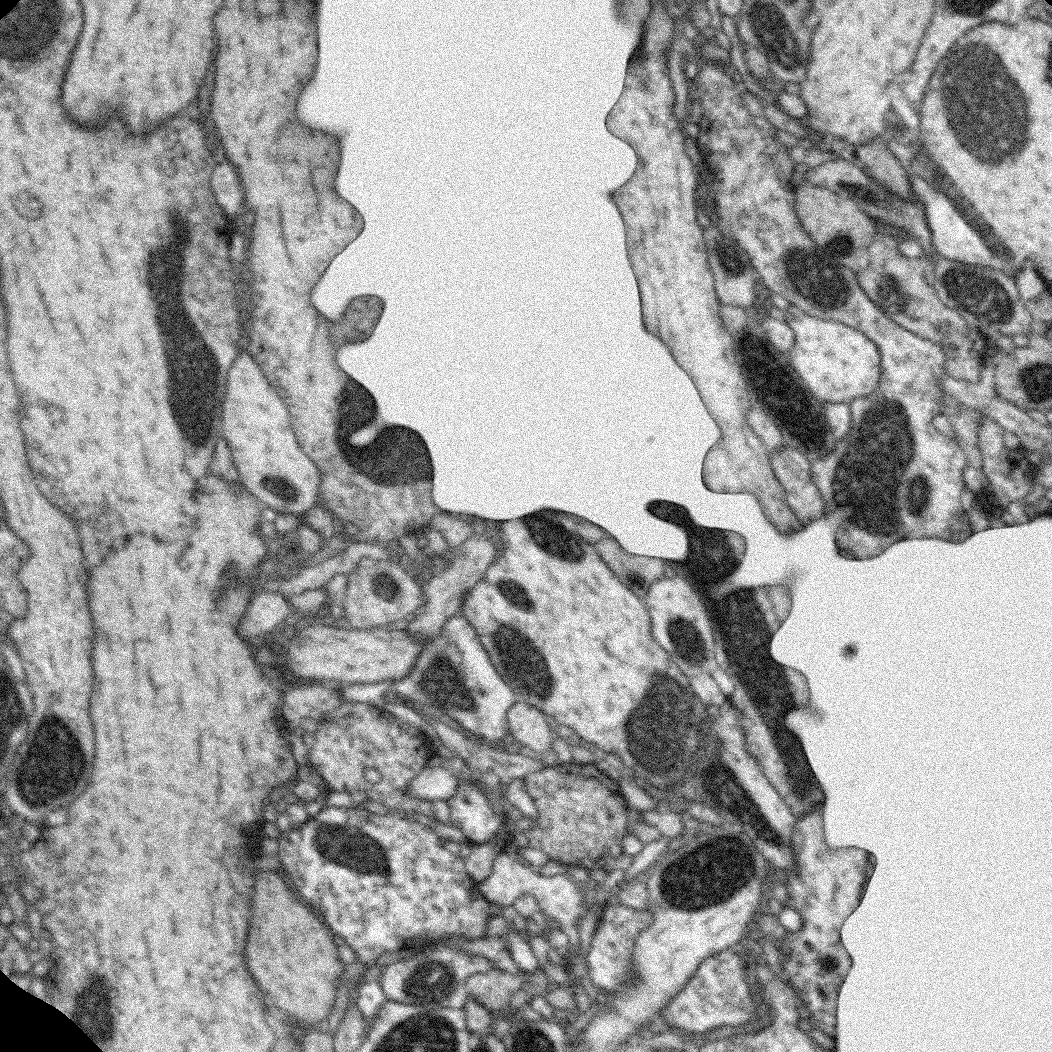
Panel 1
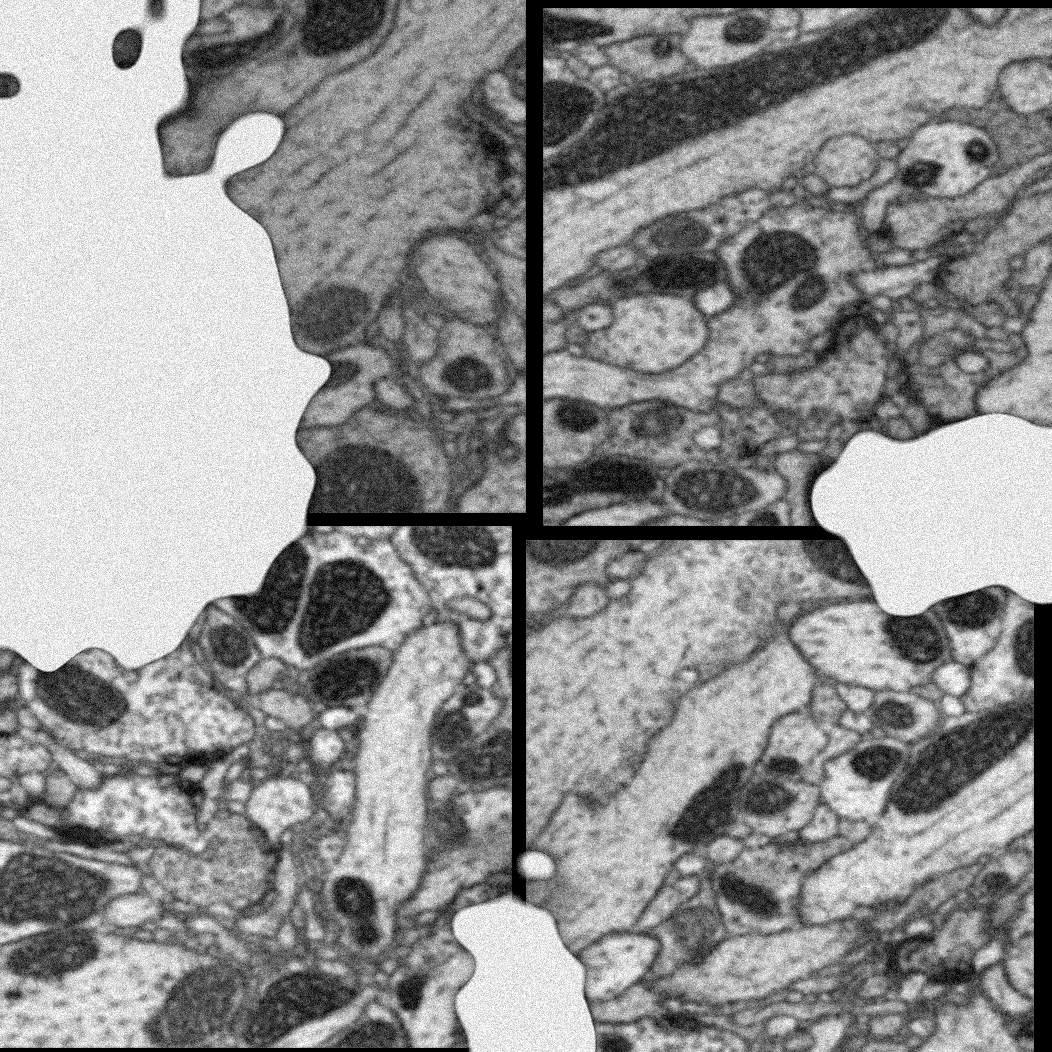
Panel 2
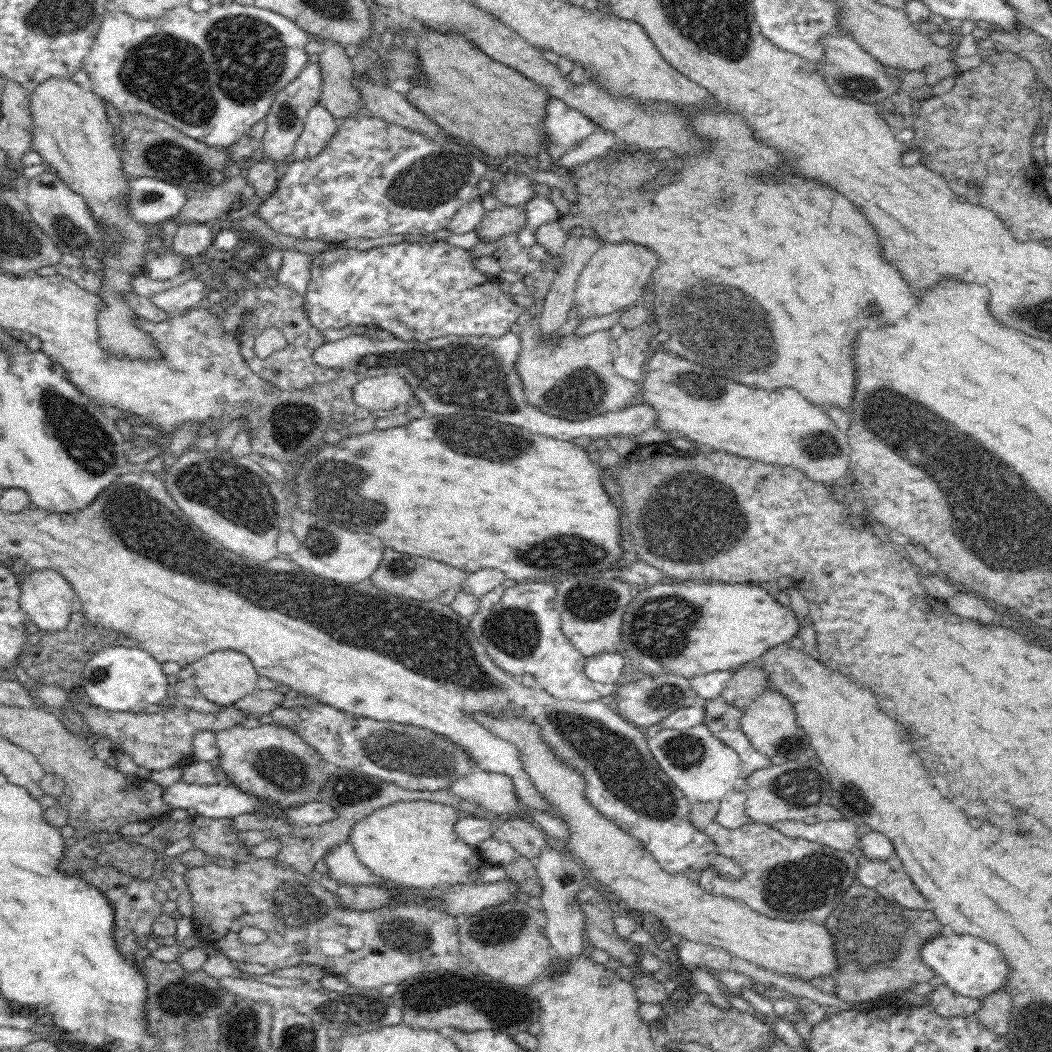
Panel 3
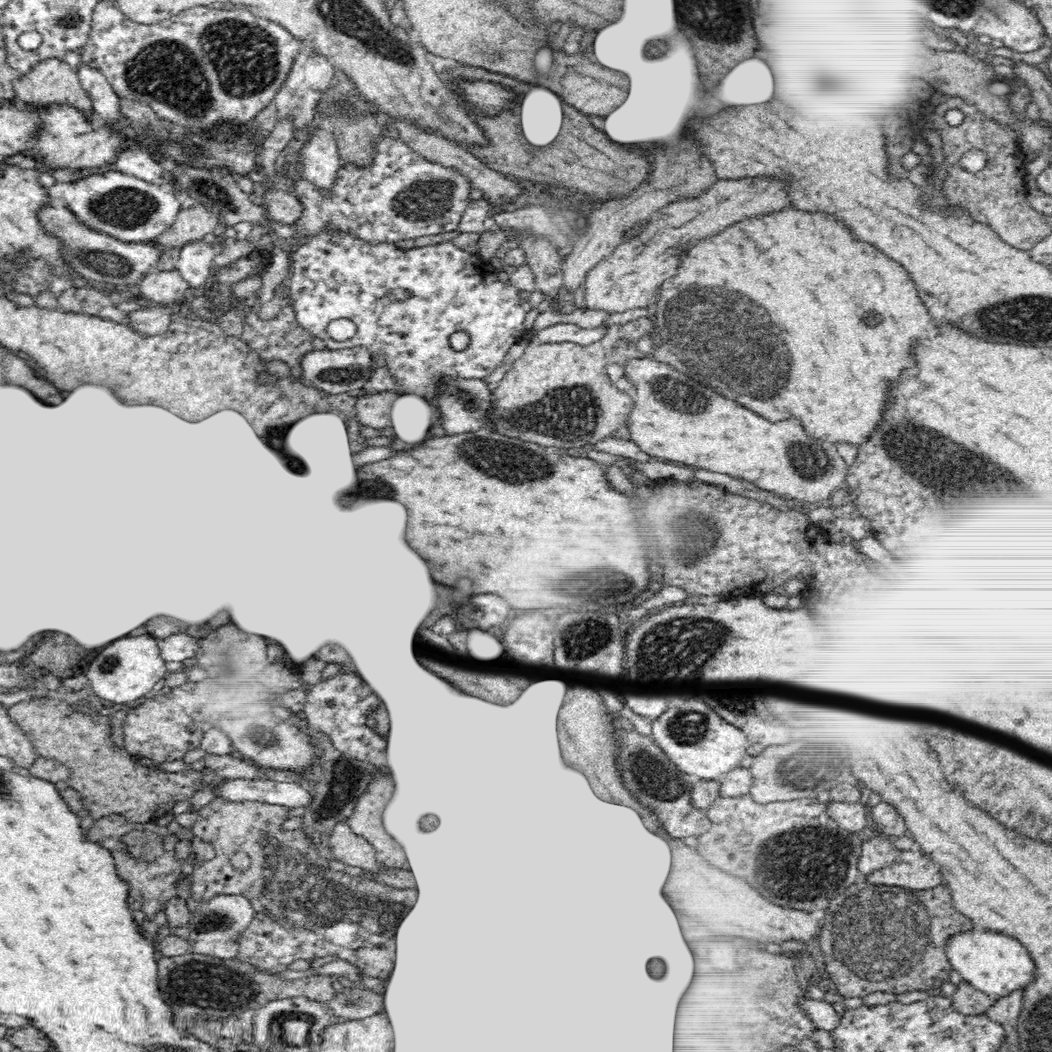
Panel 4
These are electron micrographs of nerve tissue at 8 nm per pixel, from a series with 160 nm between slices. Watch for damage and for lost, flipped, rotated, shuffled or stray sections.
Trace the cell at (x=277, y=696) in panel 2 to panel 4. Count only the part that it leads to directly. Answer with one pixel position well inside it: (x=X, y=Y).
(x=193, y=224)

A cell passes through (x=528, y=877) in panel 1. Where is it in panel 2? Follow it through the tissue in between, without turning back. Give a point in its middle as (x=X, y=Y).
(x=276, y=805)

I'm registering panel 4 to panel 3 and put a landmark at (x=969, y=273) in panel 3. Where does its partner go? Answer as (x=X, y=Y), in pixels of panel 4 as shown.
(x=968, y=280)

